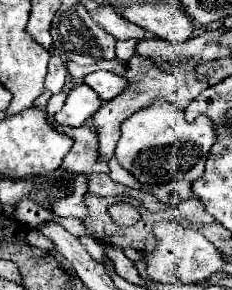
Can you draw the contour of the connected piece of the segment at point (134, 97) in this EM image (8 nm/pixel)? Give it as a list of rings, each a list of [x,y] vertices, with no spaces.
[[[134,55],[126,63],[122,63],[118,59],[112,59],[112,61],[98,61],[98,63],[82,66],[68,60],[66,66],[69,74],[75,79],[83,79],[86,75],[95,71],[106,70],[114,71],[116,75],[120,75],[128,81],[128,87],[120,95],[116,95],[112,101],[104,103],[92,115],[92,127],[94,127],[94,133],[98,137],[100,161],[110,161],[114,157],[114,147],[116,147],[116,141],[118,141],[118,135],[120,135],[120,125],[122,125],[124,119],[128,119],[130,115],[134,115],[136,111],[140,111],[144,107],[150,107],[156,99],[158,101],[168,101],[168,103],[178,105],[180,109],[186,109],[186,105],[208,87],[204,83],[204,79],[196,79],[192,65],[180,63],[180,65],[176,65],[174,73],[164,73],[154,63],[148,63],[148,59],[138,59],[138,55]]]

